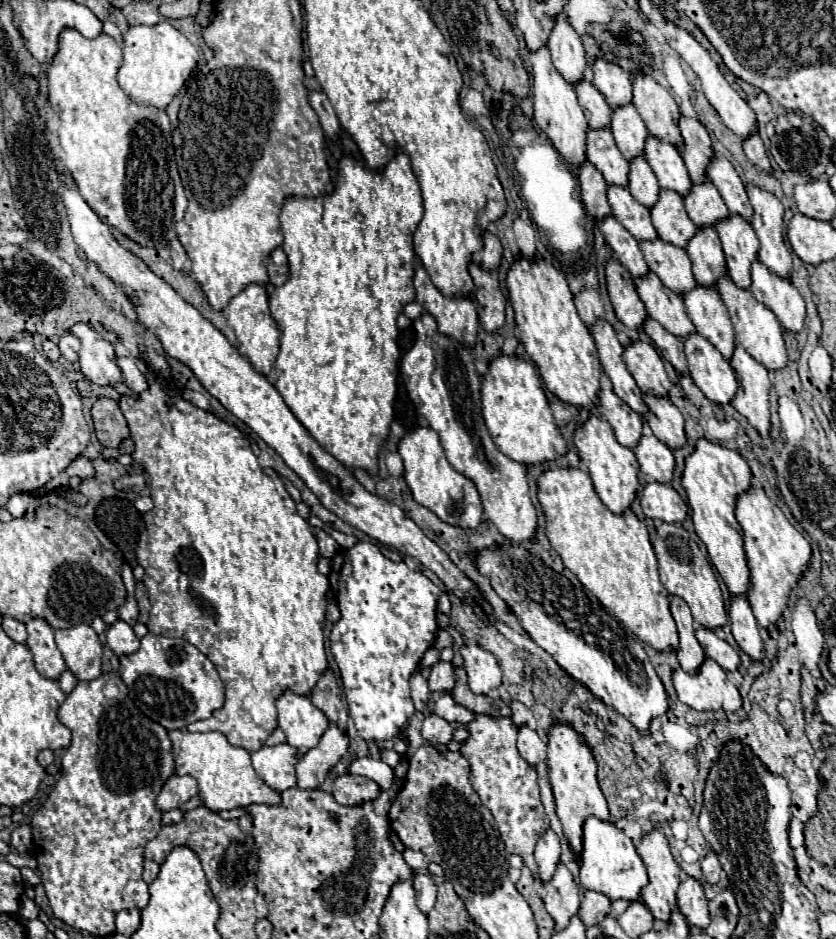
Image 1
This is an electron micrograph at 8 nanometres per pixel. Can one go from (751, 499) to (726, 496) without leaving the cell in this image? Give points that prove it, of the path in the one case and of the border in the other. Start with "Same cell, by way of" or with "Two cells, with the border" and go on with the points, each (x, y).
Two cells, with the border (749, 579), (749, 568), (743, 547), (743, 532), (735, 517), (735, 503), (738, 496), (748, 490), (753, 483)

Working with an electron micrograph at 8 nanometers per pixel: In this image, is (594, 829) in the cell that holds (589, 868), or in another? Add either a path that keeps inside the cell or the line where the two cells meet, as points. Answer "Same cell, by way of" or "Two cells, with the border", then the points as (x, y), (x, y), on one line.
Same cell, by way of (594, 849)

